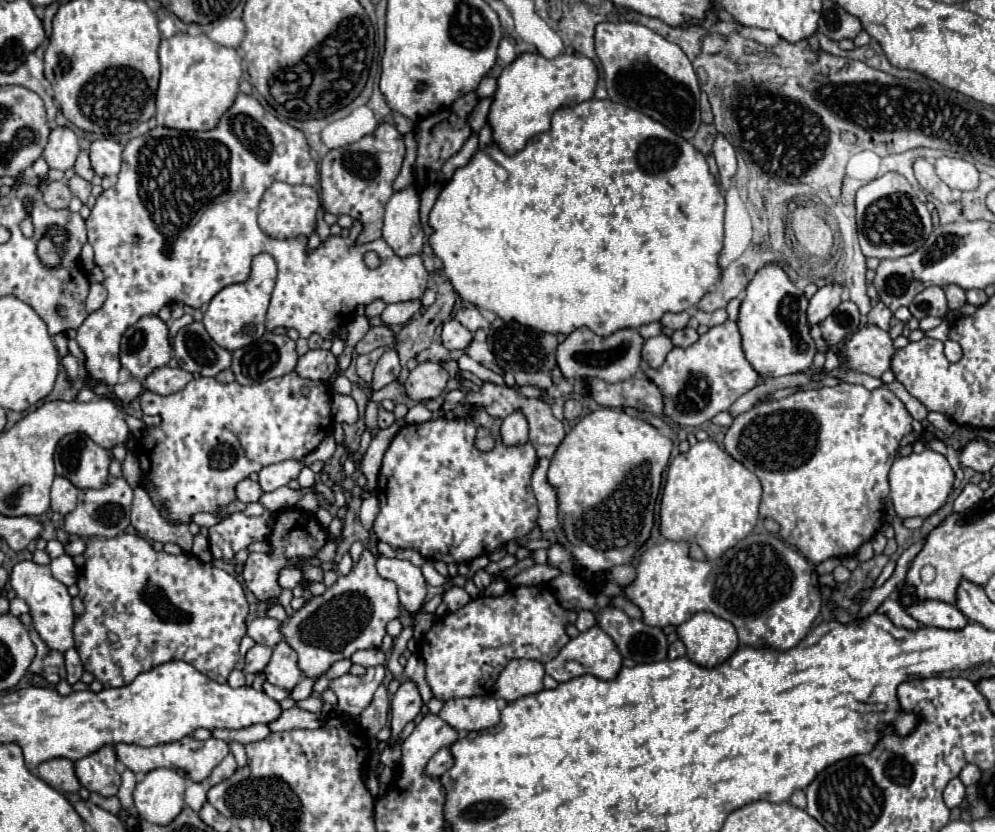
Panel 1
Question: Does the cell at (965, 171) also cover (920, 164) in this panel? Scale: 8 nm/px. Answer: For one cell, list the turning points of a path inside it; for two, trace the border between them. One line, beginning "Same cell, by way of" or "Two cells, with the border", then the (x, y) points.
Two cells, with the border (934, 160), (935, 171), (937, 172), (937, 175), (940, 177), (940, 180), (942, 180), (942, 182), (944, 182), (944, 184), (947, 184), (950, 188)

